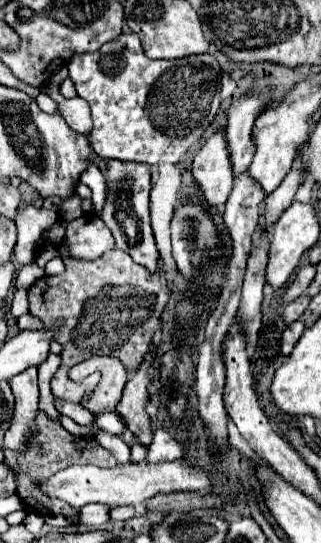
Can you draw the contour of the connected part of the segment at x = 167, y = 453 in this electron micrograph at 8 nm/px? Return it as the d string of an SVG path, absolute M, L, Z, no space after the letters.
M157 429L153 435L153 443L147 449L147 463L163 463L163 461L175 461L181 459L183 447L165 431Z

